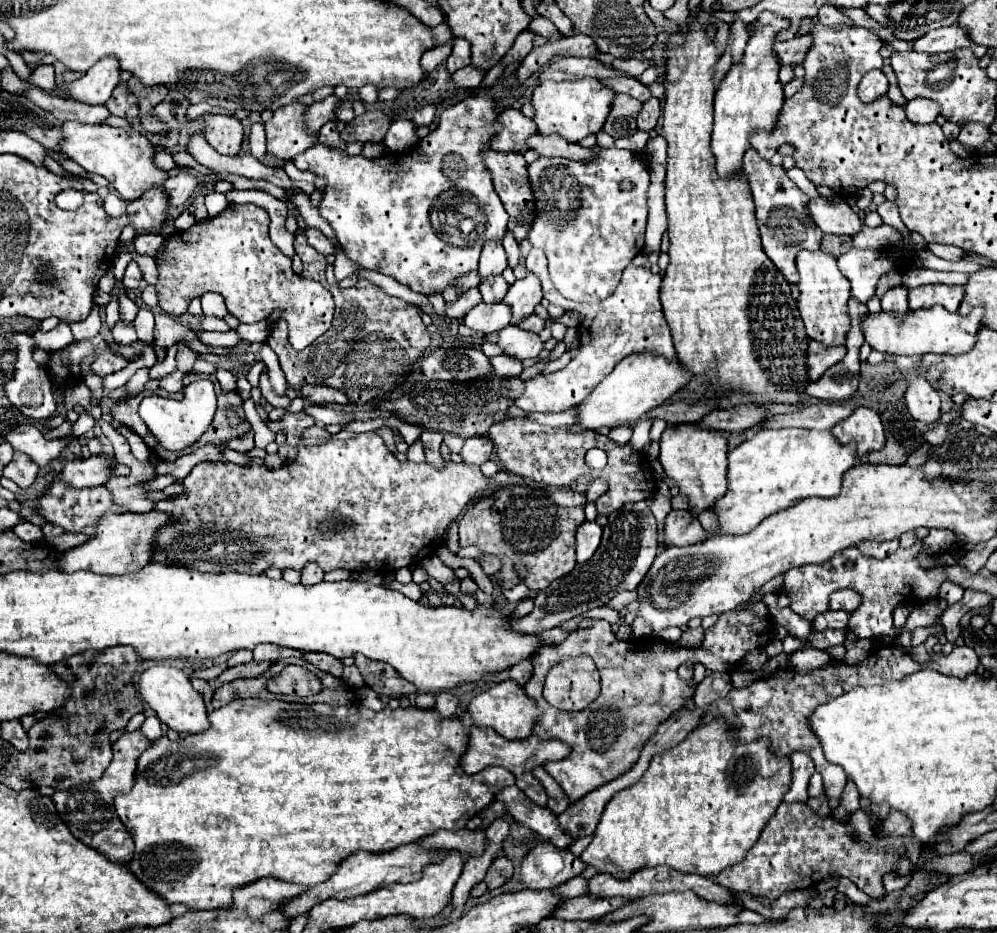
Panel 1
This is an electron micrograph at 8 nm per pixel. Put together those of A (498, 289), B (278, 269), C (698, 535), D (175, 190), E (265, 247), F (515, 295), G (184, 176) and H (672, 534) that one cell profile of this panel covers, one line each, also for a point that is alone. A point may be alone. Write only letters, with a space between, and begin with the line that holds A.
A
B E
C H
D G
F

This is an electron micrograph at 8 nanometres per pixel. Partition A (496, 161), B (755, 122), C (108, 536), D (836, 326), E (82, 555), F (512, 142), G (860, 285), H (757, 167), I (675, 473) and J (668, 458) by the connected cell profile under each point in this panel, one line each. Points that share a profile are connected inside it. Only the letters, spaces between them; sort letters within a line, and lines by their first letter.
A
B
C E
D
F
G
H
I J

